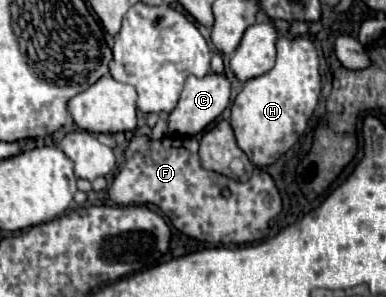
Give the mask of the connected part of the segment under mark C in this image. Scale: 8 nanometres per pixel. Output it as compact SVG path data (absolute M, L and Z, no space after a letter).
M208 74L204 78L188 76L186 84L184 84L184 90L180 94L178 106L168 116L168 134L196 136L210 122L214 122L224 112L224 108L228 104L230 104L230 82L226 80L226 76L218 76L218 74Z

